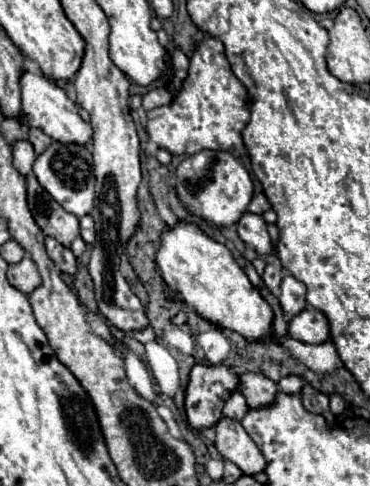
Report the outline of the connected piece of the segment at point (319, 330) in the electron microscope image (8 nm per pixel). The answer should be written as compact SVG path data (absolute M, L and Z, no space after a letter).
M308 307L290 321L288 335L302 343L320 345L330 337L330 325L322 311Z

